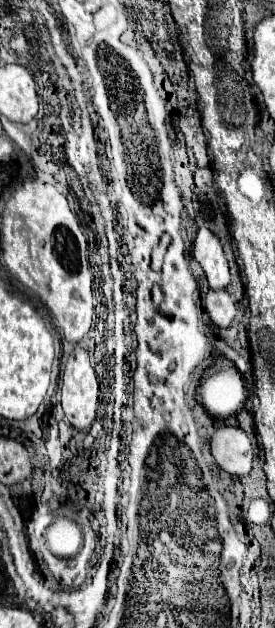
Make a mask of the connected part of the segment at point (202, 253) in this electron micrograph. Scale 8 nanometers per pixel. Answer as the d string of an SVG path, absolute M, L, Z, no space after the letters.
M200 228L194 240L194 258L200 262L210 288L226 288L230 282L228 260L222 252L220 240L208 230Z

